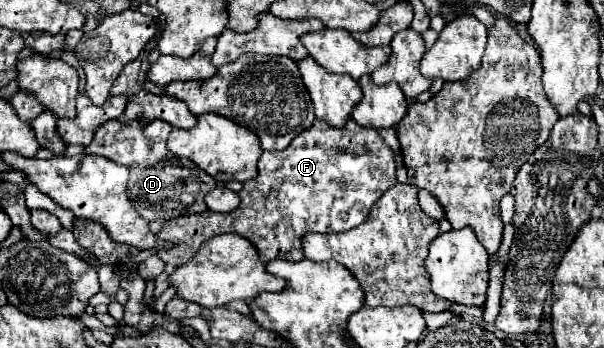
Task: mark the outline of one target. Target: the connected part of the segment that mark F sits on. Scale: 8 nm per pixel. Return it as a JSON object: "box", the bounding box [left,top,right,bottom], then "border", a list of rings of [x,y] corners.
{"box":[158,120,398,266],"border":[[[316,120],[314,128],[310,132],[302,132],[302,136],[296,136],[292,144],[282,152],[264,152],[258,160],[258,176],[244,182],[240,196],[240,206],[230,214],[218,214],[218,212],[204,212],[204,220],[200,220],[200,214],[184,214],[174,220],[170,220],[158,236],[162,240],[168,240],[176,246],[172,246],[170,252],[160,252],[158,256],[172,266],[182,266],[194,254],[198,254],[198,248],[208,242],[210,238],[226,232],[236,232],[250,242],[260,252],[260,260],[264,264],[272,260],[290,260],[298,262],[304,258],[302,250],[302,236],[308,232],[346,232],[358,224],[362,224],[372,204],[396,184],[396,168],[398,162],[394,158],[394,152],[386,146],[384,138],[378,132],[370,132],[370,128],[358,128],[354,120],[346,124],[346,132],[342,128],[330,128],[330,124]]]}

